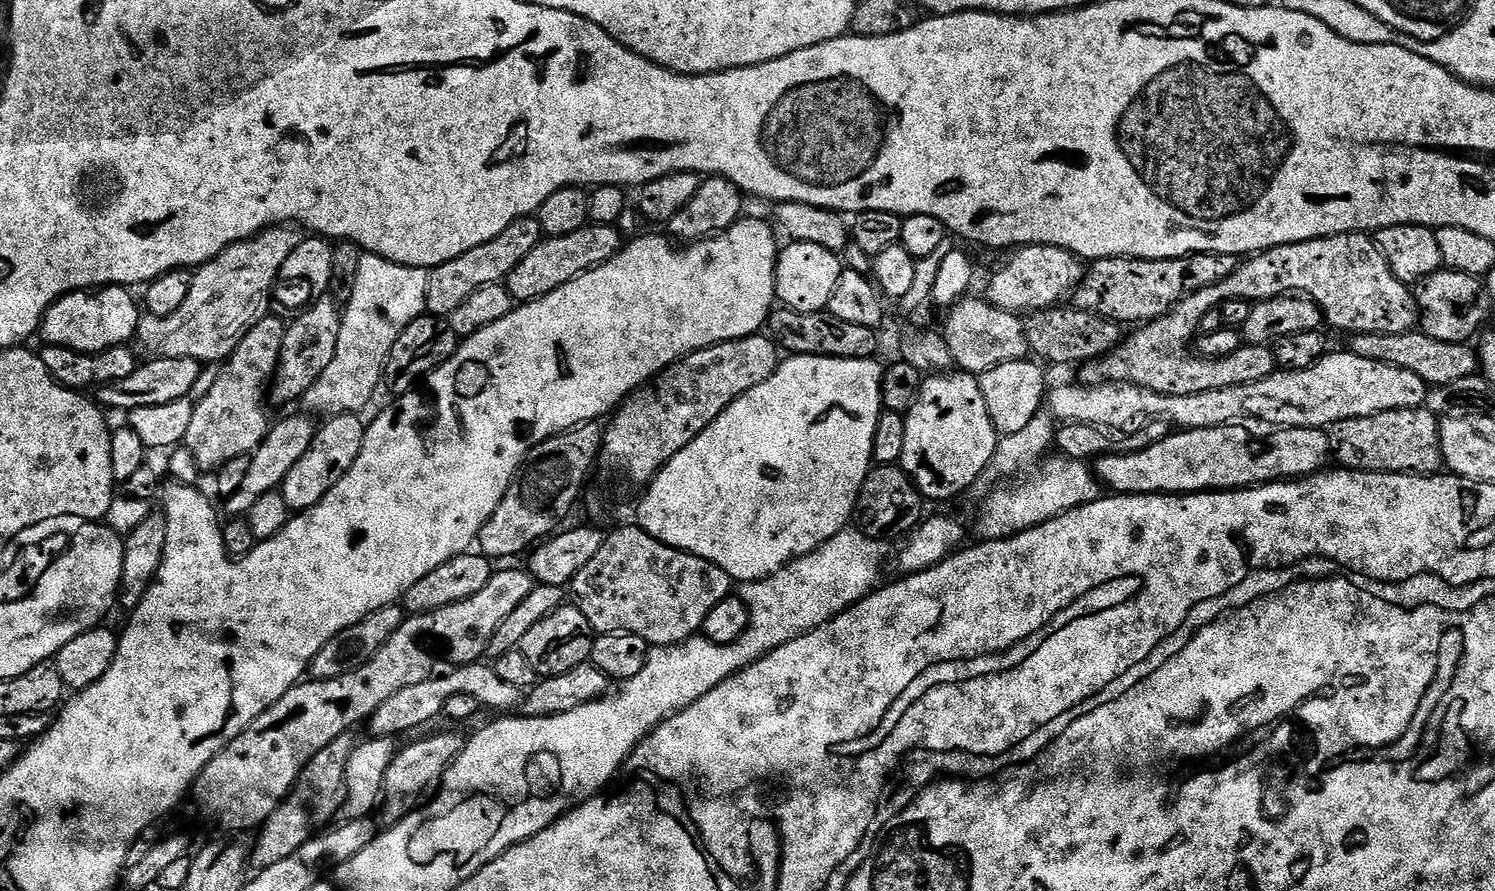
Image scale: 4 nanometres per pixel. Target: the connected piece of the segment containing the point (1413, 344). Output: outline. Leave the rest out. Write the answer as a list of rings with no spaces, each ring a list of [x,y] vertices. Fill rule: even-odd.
[[[1413,330],[1402,334],[1378,334],[1377,332],[1358,332],[1351,337],[1350,351],[1362,358],[1370,358],[1374,362],[1382,362],[1390,366],[1398,366],[1402,370],[1411,370],[1418,374],[1430,386],[1449,384],[1458,378],[1477,375],[1478,356],[1471,352],[1468,344],[1454,342],[1438,342],[1438,338],[1430,338],[1423,330]]]

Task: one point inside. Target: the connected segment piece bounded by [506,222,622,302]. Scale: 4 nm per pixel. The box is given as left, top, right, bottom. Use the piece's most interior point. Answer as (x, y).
(556, 260)

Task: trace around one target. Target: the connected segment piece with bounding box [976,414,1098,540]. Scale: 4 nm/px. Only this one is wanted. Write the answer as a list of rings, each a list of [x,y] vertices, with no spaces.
[[[1048,414],[1035,416],[1018,434],[1005,436],[997,443],[994,458],[982,477],[982,484],[992,489],[981,502],[980,517],[976,520],[976,528],[984,540],[1008,540],[1098,499],[1096,473],[1085,461],[1070,460],[1063,454],[1040,460],[1040,455],[1053,444],[1054,421]]]

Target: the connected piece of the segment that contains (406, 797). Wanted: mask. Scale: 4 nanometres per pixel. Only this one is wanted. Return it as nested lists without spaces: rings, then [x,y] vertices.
[[[436,732],[433,736],[424,736],[413,744],[408,744],[397,751],[389,769],[386,770],[382,789],[383,803],[388,803],[389,825],[399,824],[409,812],[417,807],[416,799],[435,785],[443,777],[445,769],[456,761],[458,754],[464,749],[465,737],[456,732]]]

